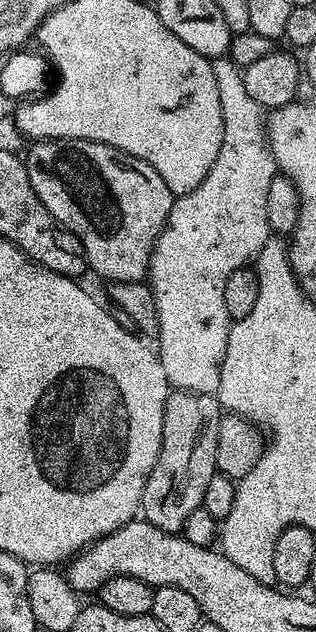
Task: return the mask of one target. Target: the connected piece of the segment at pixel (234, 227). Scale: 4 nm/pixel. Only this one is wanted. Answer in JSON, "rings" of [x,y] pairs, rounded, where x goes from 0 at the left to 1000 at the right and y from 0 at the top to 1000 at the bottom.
{"rings":[[[712,89],[671,98],[671,112],[677,127],[690,127],[690,158],[703,158],[703,234],[652,285],[639,285],[620,301],[566,309],[547,318],[538,342],[481,396],[462,435],[481,456],[487,481],[500,487],[500,559],[532,597],[532,609],[630,623],[684,623],[696,616],[703,570],[715,570],[728,514],[709,473],[715,443],[728,443],[737,430],[775,426],[807,411],[829,386],[848,383],[854,366],[842,348],[842,313],[854,285],[880,275],[842,217],[842,176],[816,165],[816,158],[791,153],[769,109],[731,90]]]}

